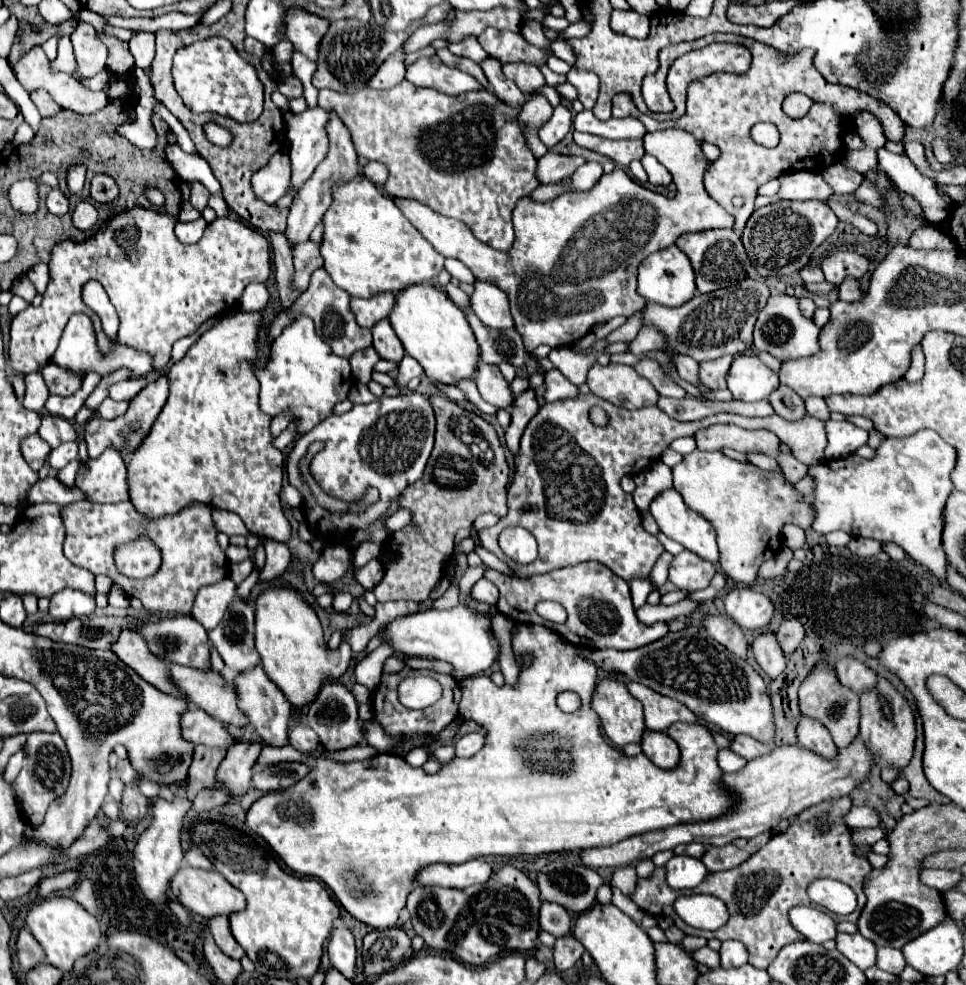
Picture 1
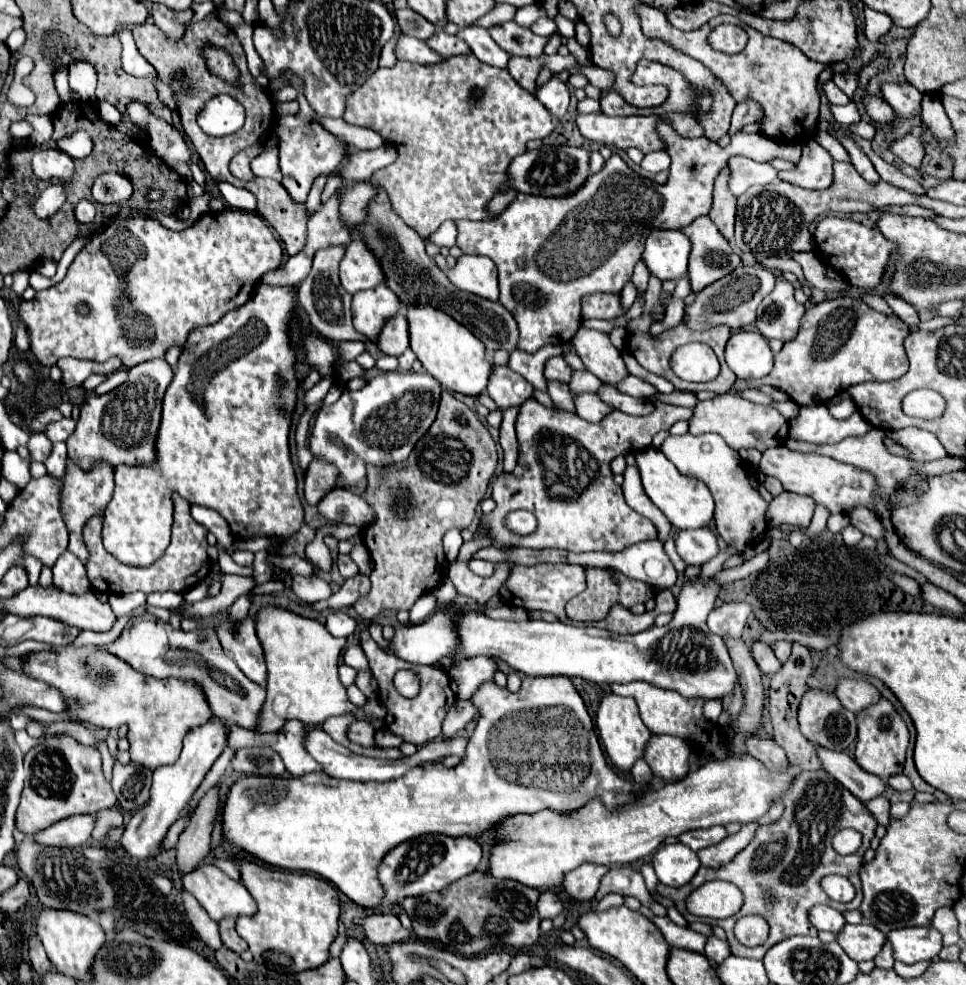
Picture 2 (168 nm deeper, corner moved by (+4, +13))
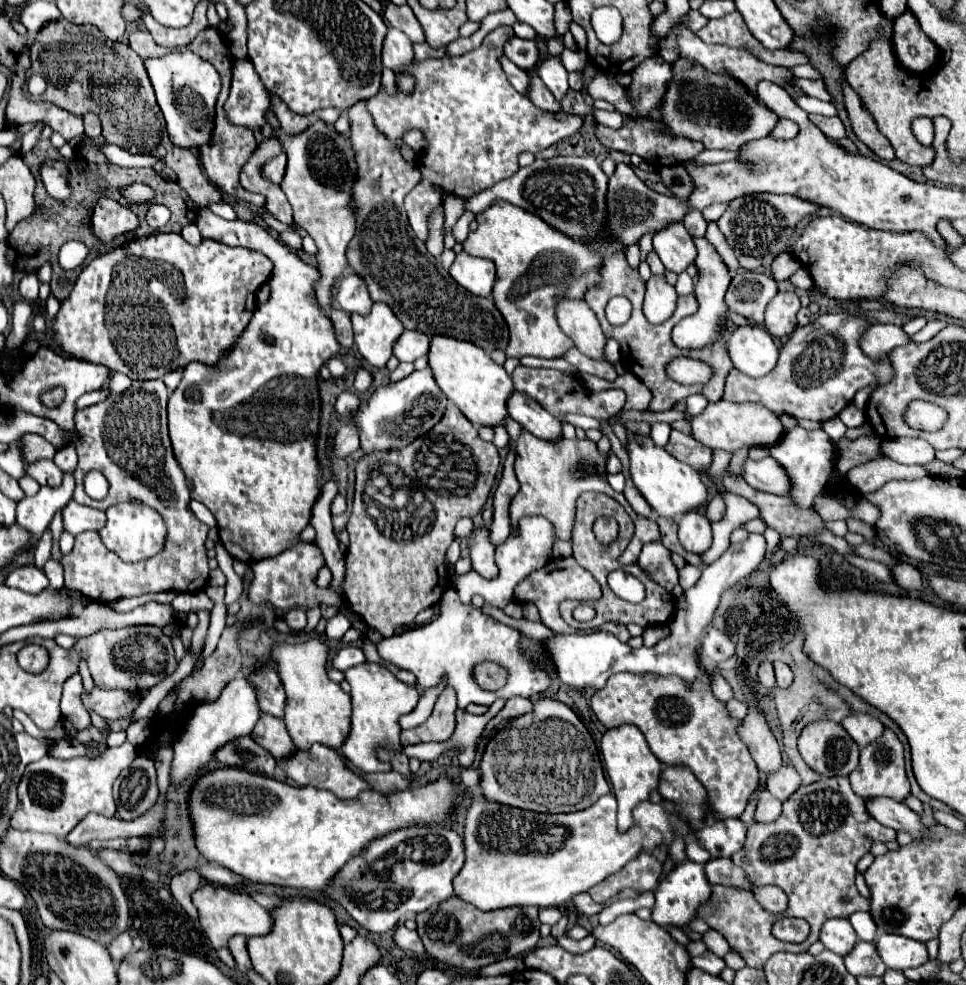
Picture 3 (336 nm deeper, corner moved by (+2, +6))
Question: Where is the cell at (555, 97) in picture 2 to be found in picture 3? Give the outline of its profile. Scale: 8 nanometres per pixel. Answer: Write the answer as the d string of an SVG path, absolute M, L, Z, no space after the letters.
M548 56L540 68L538 68L538 76L542 78L542 82L548 86L548 90L554 94L554 98L558 102L562 102L568 94L568 72L564 70L564 66L560 64L560 58L552 58Z

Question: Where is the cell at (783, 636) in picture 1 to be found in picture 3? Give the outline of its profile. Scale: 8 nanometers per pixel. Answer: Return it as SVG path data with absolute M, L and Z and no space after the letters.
M774 662L774 670L776 670L776 684L780 688L786 688L792 684L792 670L788 664L782 662Z

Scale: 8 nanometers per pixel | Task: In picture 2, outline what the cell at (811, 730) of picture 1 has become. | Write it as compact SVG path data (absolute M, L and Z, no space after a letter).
M816 749L816 753L822 761L822 769L836 777L836 781L840 781L862 803L868 803L876 797L888 797L888 781L864 773L852 757L830 749Z

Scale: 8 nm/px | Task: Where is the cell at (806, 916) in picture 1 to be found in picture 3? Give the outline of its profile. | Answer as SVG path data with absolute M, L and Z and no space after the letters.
M830 918L822 926L820 942L828 950L832 950L832 952L836 952L840 956L846 956L850 952L850 948L854 948L854 944L856 944L856 932L854 932L854 928L852 928L852 924L848 920Z

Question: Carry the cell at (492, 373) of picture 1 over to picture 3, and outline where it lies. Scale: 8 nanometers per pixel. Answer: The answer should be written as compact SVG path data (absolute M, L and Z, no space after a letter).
M514 390L506 400L506 410L512 420L542 440L558 440L562 436L562 422L550 416L536 400L530 400L524 392Z

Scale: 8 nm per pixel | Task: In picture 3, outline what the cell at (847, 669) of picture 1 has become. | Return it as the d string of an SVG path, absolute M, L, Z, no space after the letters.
M854 712L854 714L846 716L846 720L842 720L842 726L846 728L846 732L852 736L852 740L860 748L874 742L884 730L882 722L868 712Z

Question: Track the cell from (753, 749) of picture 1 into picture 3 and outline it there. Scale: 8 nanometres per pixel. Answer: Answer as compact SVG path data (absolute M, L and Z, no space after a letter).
M784 764L782 768L778 768L778 772L770 774L770 780L766 780L766 788L778 798L778 800L786 800L792 792L796 792L796 788L800 786L800 776L798 772Z

